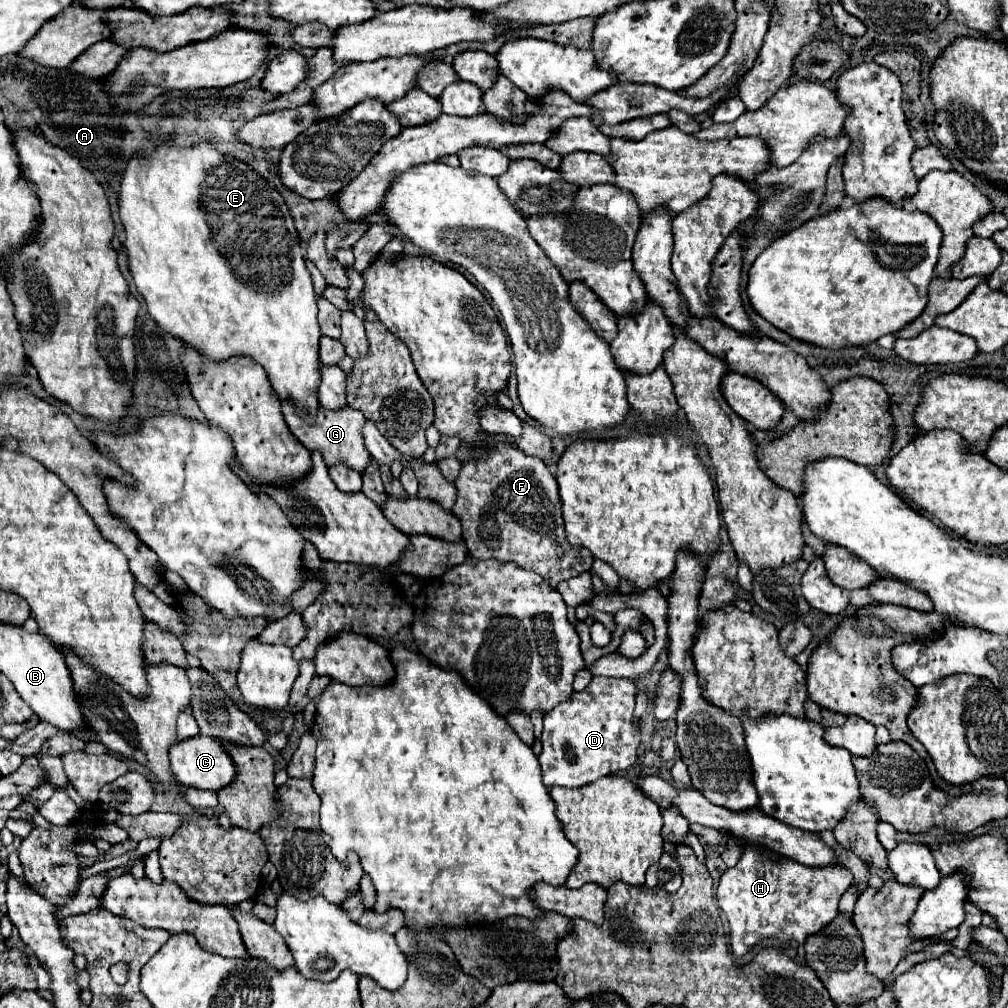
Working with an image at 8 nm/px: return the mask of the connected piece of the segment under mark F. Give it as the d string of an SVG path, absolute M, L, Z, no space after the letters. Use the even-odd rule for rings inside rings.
M493 443L461 463L461 473L455 479L457 501L453 513L463 525L469 553L477 559L515 561L519 567L557 583L589 571L587 567L593 563L591 553L567 541L555 475L543 461L535 457L525 461L527 457L519 459L515 455L523 453L511 443ZM523 507L529 509L529 521L515 519ZM583 561L585 565L581 565Z

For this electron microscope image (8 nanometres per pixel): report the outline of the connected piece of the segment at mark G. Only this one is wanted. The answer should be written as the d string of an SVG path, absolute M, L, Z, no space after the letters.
M283 399L283 401L281 401L281 407L283 407L283 415L285 415L285 421L287 421L291 433L293 433L309 451L319 449L319 451L323 453L323 459L325 459L327 465L335 465L337 461L345 461L351 469L355 469L355 471L359 471L359 473L367 467L371 455L369 455L369 451L367 451L365 445L363 445L361 427L363 427L363 419L365 419L365 417L363 417L361 411L355 411L355 409L351 409L349 405L345 405L343 409L337 409L337 411L319 407L313 425L309 425L291 401Z

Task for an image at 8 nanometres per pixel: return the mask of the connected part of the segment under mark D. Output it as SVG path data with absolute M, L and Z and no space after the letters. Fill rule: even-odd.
M593 677L587 689L571 693L571 701L563 701L543 717L541 743L543 751L539 763L543 769L543 783L547 787L581 787L599 777L627 771L637 761L637 749L641 743L641 723L635 719L635 693L637 683L633 679L613 679L613 677Z

